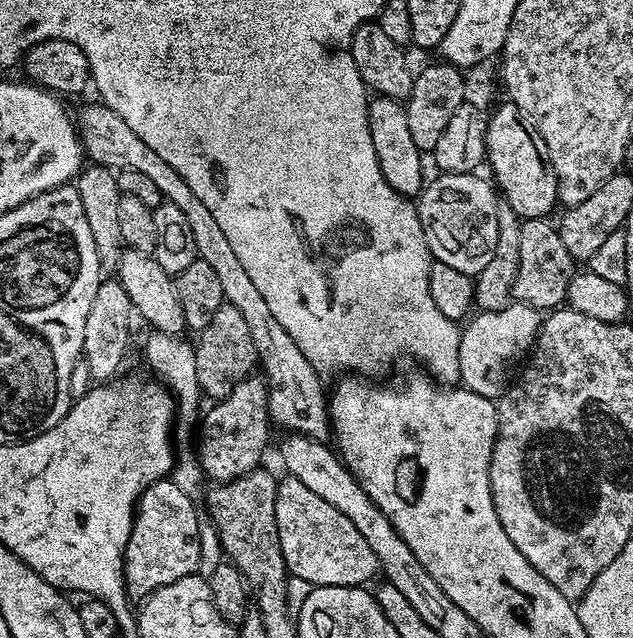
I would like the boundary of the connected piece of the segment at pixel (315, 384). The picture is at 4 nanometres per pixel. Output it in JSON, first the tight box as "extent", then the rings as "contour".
{"extent":[74,101,330,440],"contour":[[[99,101],[88,103],[80,112],[75,112],[74,122],[78,128],[80,142],[84,145],[84,154],[95,166],[106,167],[113,172],[134,169],[137,173],[146,173],[146,177],[154,180],[154,185],[158,185],[158,193],[167,202],[178,205],[182,209],[182,214],[186,217],[186,222],[190,224],[190,229],[194,232],[194,245],[196,254],[206,265],[214,268],[214,274],[218,276],[222,284],[224,302],[234,305],[238,313],[246,321],[247,328],[250,329],[250,341],[254,341],[254,349],[258,360],[259,370],[262,378],[268,384],[268,417],[275,426],[281,427],[281,432],[294,435],[305,435],[311,439],[327,440],[330,435],[330,416],[328,414],[329,396],[324,395],[324,387],[320,384],[322,379],[321,372],[306,361],[306,353],[298,349],[294,337],[282,329],[282,325],[274,313],[266,306],[266,299],[262,293],[254,286],[254,281],[250,281],[250,276],[246,274],[246,269],[242,266],[242,261],[234,257],[234,249],[230,246],[230,241],[226,241],[226,233],[218,226],[218,221],[210,214],[210,209],[194,197],[190,190],[190,185],[114,109],[104,106]]]}

